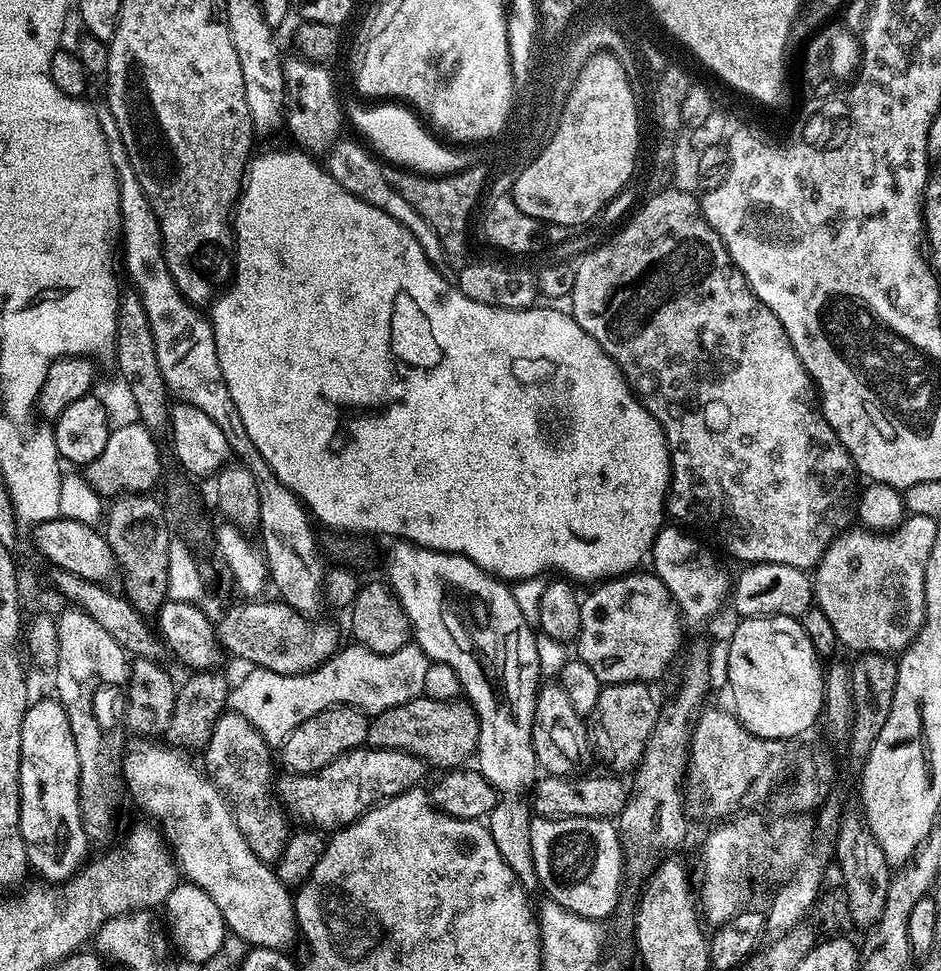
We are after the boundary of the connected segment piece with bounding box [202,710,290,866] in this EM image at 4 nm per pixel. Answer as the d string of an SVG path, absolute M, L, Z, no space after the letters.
M231 710L218 717L209 742L202 749L203 771L227 800L234 822L238 830L242 830L242 838L246 838L246 846L250 846L257 858L269 866L280 859L290 835L289 817L274 795L272 754L273 749L259 730L242 714Z

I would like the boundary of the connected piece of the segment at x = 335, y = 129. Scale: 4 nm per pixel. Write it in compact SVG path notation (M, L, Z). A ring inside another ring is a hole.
M301 58L284 60L284 94L286 97L286 132L296 139L295 147L313 157L324 158L341 139L340 123L346 117L342 100L336 97L332 76L323 63L312 63Z

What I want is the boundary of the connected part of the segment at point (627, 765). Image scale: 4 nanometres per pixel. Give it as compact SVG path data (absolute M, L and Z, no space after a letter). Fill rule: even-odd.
M647 683L609 684L601 687L598 694L598 706L594 706L590 717L590 744L600 755L604 764L609 764L616 774L631 773L644 756L645 742L652 733L656 721L658 703L652 697Z

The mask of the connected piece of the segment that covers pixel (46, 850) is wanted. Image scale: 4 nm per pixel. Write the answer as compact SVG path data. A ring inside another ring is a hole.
M57 699L33 701L23 716L20 747L20 829L26 842L26 854L33 873L45 876L48 882L67 882L85 863L90 841L80 817L80 763L77 746L65 708Z

